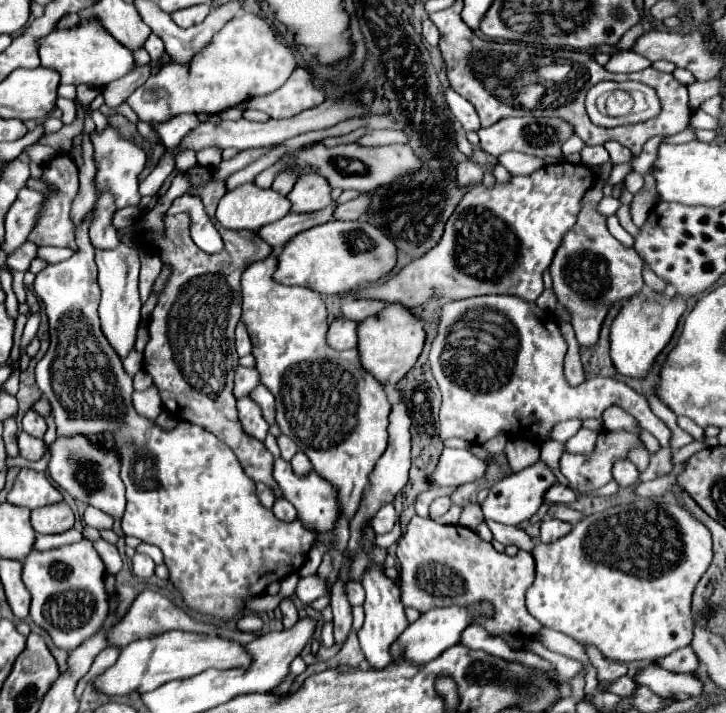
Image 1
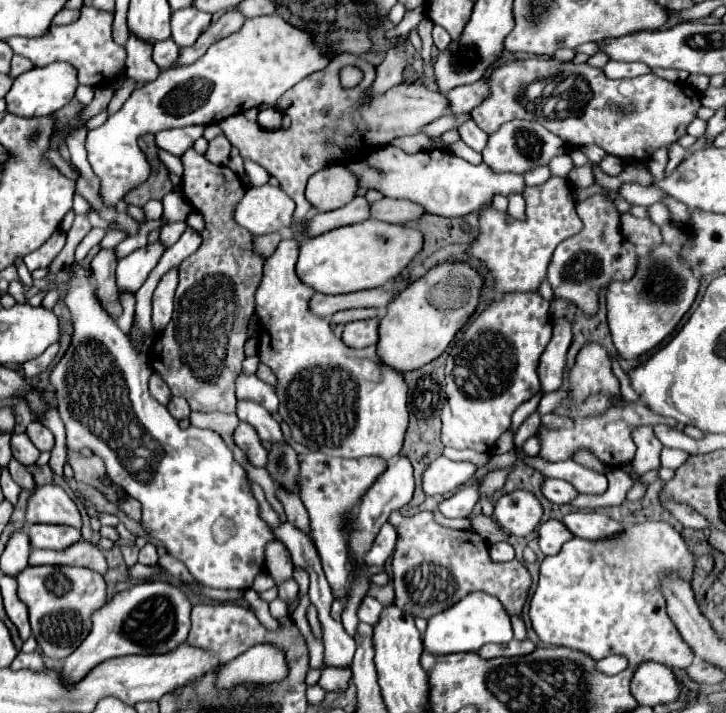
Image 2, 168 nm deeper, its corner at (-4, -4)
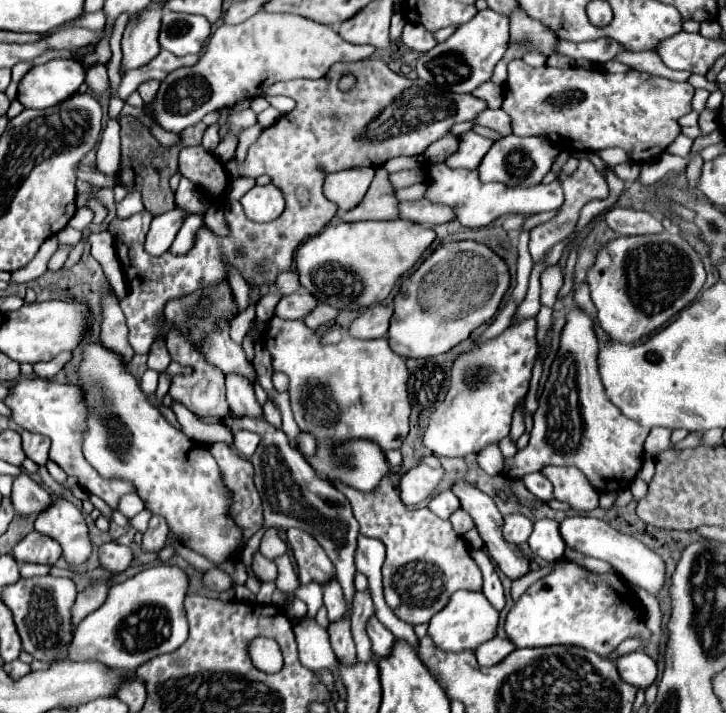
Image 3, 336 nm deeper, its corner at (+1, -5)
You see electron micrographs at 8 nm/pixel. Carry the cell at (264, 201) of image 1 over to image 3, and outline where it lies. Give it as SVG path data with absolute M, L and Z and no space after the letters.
M255 185L253 189L249 189L241 199L241 205L245 209L245 215L255 221L255 223L267 223L277 219L283 209L285 209L285 201L283 201L283 193L273 185Z

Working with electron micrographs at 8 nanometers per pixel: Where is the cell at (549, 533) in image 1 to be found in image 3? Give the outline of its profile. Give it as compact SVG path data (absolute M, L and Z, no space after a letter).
M539 519L533 525L533 533L529 537L529 547L533 551L533 555L549 561L549 563L557 563L563 559L563 551L565 551L565 541L561 539L559 533L559 523L553 519Z

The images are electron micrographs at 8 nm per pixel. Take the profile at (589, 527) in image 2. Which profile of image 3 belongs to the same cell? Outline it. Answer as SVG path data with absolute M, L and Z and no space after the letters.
M567 517L559 523L559 533L567 547L581 551L583 555L601 559L611 563L627 581L643 587L649 593L659 593L659 589L665 585L665 563L663 559L651 551L647 545L637 541L635 537L617 533L609 523L595 519L595 517Z

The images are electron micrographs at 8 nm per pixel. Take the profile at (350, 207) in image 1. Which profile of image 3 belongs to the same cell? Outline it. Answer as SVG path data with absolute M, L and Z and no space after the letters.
M427 199L403 201L399 205L399 217L409 219L409 221L419 223L419 225L425 225L425 227L455 221L455 213L453 213L453 209L449 205L433 203L433 201L427 201Z

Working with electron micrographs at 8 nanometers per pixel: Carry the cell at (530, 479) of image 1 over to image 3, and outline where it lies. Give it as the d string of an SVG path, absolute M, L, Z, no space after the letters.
M509 515L509 517L505 517L503 539L507 539L509 543L521 545L531 535L531 529L533 529L533 521L531 519L527 519L523 515Z

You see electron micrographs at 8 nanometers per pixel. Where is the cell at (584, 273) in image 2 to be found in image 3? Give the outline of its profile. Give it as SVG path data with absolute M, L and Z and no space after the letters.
M557 265L547 267L545 273L541 275L541 305L553 307L561 287L563 287L563 271Z

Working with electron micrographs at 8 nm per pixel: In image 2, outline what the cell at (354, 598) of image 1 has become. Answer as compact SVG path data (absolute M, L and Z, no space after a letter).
M366 596L366 600L362 600L362 604L358 606L358 618L360 622L366 622L366 624L376 624L380 612L382 612L382 604L370 596Z

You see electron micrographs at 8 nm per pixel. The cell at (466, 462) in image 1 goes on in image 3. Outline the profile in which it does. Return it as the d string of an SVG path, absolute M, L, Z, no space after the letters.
M419 463L417 467L409 469L401 481L399 481L399 499L405 503L405 505L417 505L421 501L425 501L433 491L435 487L439 485L439 481L443 479L443 469L431 469L427 467L425 463Z

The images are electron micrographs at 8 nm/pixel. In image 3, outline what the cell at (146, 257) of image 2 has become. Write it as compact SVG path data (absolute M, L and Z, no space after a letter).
M175 207L169 213L161 213L161 215L153 217L153 223L151 223L151 229L149 229L147 241L145 241L145 251L151 255L165 253L171 247L185 217L187 217L187 213L181 207Z

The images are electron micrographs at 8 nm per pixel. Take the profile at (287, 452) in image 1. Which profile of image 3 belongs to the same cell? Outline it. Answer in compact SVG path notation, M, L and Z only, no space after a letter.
M237 373L225 375L225 391L227 391L227 403L237 415L241 417L263 415L263 409L253 393L253 383L249 383L247 377L241 377Z

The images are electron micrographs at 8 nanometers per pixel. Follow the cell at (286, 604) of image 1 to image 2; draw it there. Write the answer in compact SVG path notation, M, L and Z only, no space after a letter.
M286 580L284 584L278 586L278 594L286 604L294 604L296 596L298 596L298 584L296 580Z

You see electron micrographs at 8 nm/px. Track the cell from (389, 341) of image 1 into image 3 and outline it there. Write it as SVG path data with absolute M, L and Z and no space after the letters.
M451 241L451 243L439 245L439 247L419 265L419 269L403 283L401 293L395 297L395 313L393 313L393 317L391 317L391 327L389 327L389 345L391 345L391 349L397 351L397 353L403 355L403 357L433 357L433 355L439 355L439 353L445 353L445 351L453 349L455 345L463 343L477 327L481 327L483 323L489 323L489 321L495 317L495 313L497 313L497 309L499 309L499 303L503 301L503 297L505 297L509 285L511 285L509 267L507 267L507 263L505 263L491 247L487 247L487 245L483 245L483 243L477 243L477 241Z

